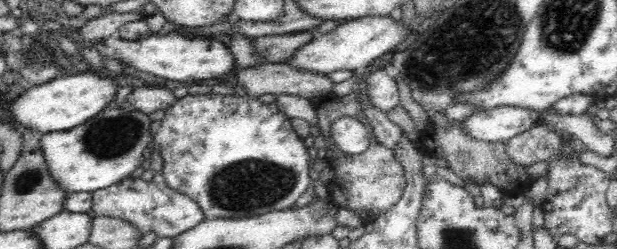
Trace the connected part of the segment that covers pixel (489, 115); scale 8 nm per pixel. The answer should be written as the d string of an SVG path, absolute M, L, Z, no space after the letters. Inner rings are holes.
M500 106L470 115L462 129L472 139L488 143L502 142L528 131L537 123L536 114L523 107Z

